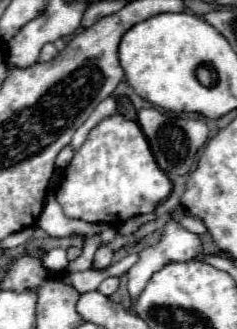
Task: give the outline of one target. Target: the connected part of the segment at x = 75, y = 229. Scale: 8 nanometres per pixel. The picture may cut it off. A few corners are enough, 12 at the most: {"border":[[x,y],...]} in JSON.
{"border":[[49,192],[37,226],[55,238],[99,234],[107,224],[65,218]]}

